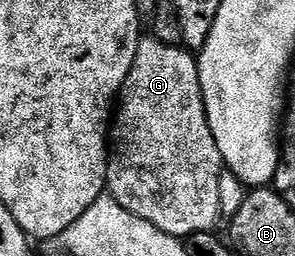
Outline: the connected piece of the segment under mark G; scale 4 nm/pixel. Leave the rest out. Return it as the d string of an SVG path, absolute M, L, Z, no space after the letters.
M153 34L138 41L136 58L122 91L118 93L112 131L108 136L110 165L106 171L108 194L124 210L152 222L164 234L185 238L201 232L213 232L220 224L220 178L224 171L216 138L208 126L204 98L200 90L198 62L193 51L177 44L160 42Z

